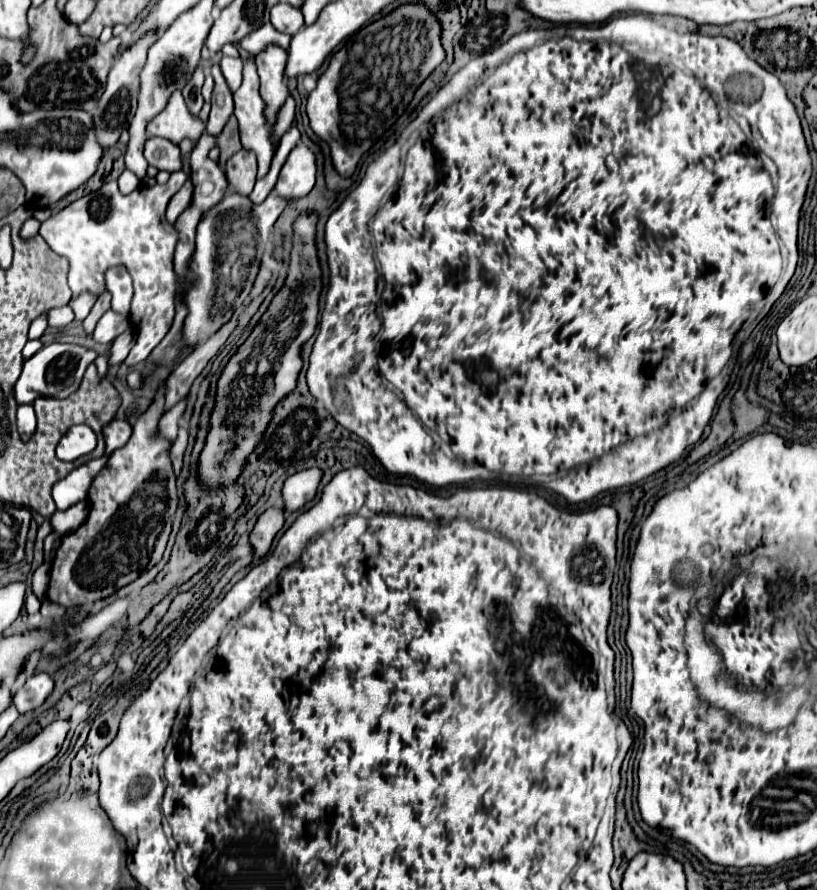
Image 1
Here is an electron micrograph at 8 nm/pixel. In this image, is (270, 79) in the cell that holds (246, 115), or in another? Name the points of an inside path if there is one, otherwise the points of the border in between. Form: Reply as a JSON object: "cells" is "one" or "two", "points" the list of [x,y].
{"cells":"two","points":[[254,58],[258,76],[260,77],[261,97],[266,103],[266,118],[269,118],[270,122],[276,120],[277,111],[292,93]]}

